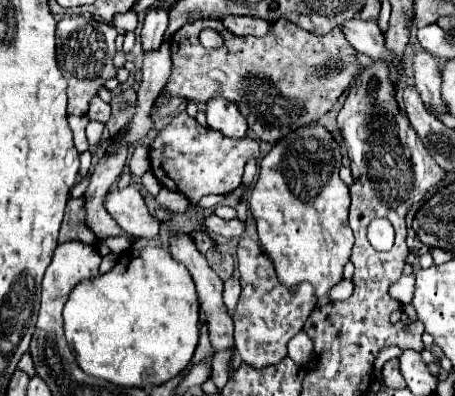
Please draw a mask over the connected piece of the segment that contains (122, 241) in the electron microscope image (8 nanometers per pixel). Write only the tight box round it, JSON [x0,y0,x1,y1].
[102,236,130,256]

